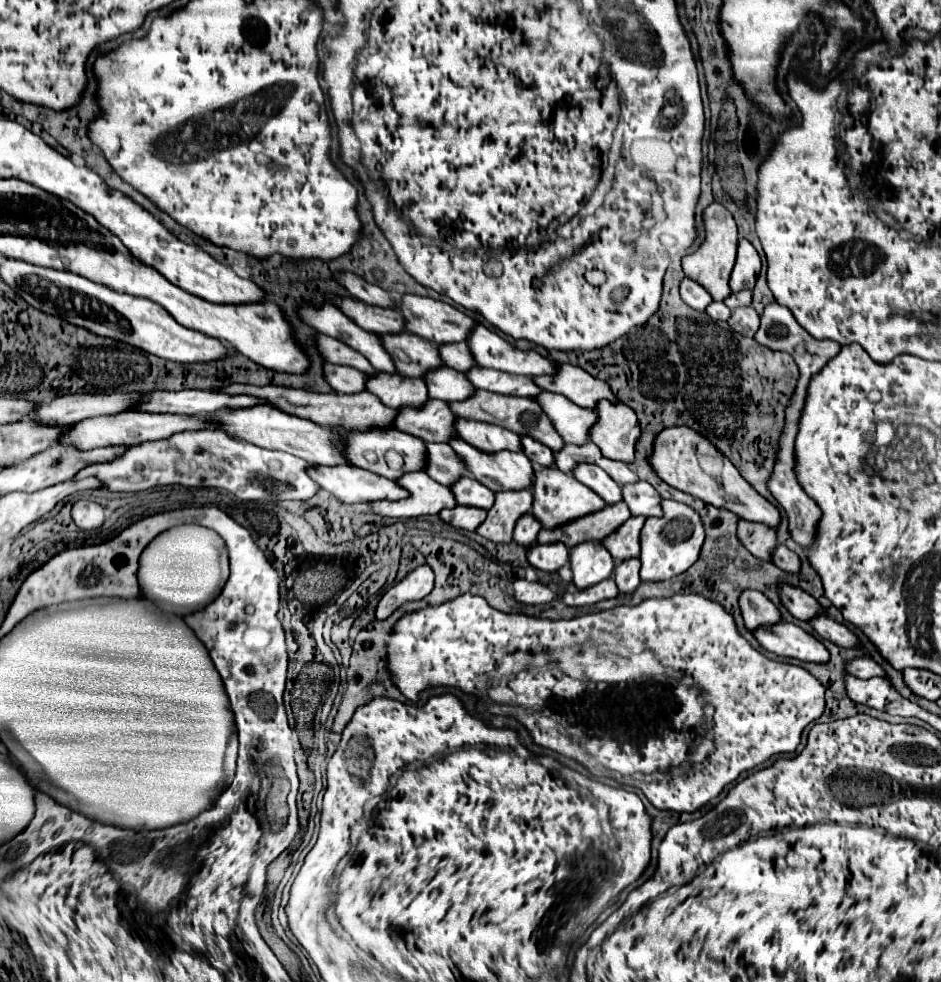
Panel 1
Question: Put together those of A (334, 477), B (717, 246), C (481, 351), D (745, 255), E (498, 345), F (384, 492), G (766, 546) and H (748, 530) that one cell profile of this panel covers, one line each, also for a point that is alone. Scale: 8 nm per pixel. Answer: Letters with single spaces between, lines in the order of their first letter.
A F
B
C E
D
G H

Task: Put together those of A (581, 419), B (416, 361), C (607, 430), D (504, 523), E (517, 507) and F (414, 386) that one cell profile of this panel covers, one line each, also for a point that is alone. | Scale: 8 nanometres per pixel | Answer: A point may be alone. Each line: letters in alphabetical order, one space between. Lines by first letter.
A
B
C
D E
F

